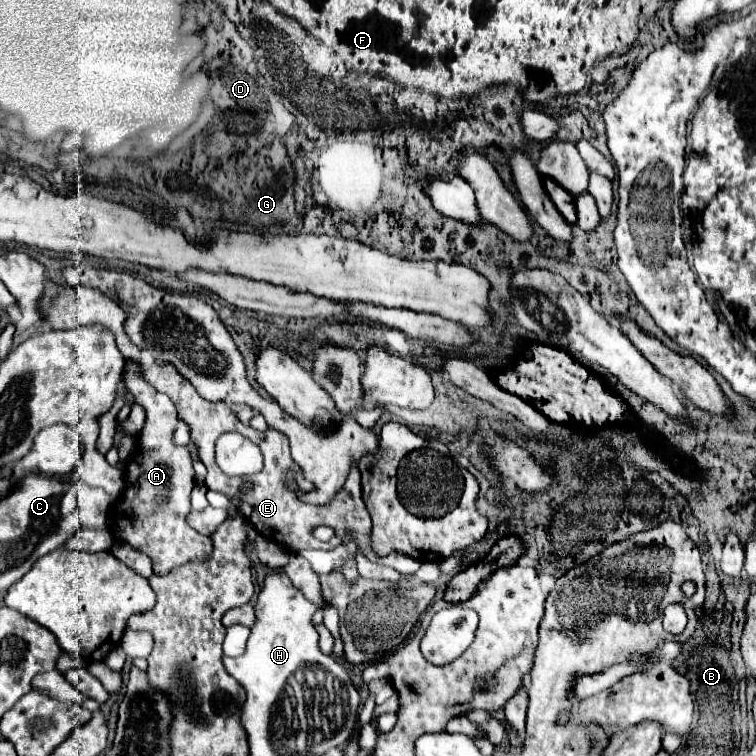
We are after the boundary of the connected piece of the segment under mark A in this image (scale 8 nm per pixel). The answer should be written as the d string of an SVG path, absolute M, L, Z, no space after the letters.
M127 361L123 373L135 401L145 407L146 421L137 437L135 455L125 465L127 493L133 493L133 497L127 519L129 525L123 527L121 539L135 551L145 553L153 561L155 573L169 573L173 565L181 565L193 557L207 557L211 551L211 537L205 537L187 525L195 471L187 447L175 447L171 443L171 435L179 422L173 401L141 379L141 367L135 361Z

